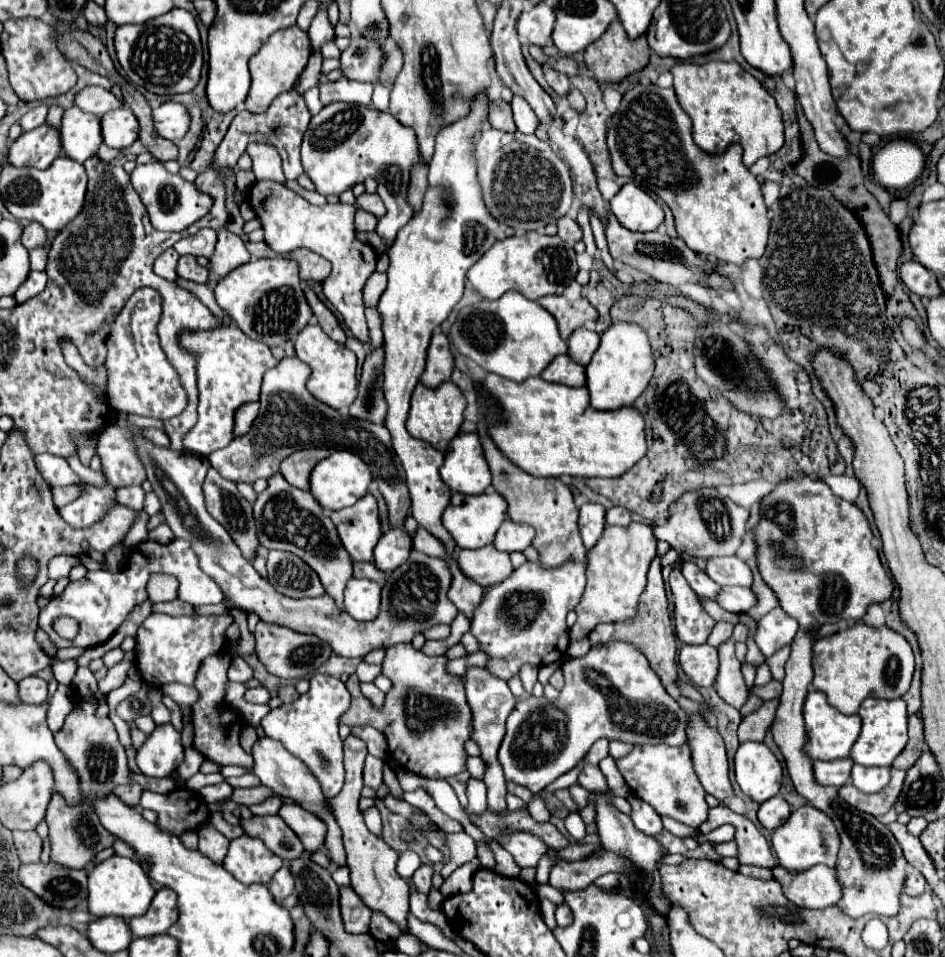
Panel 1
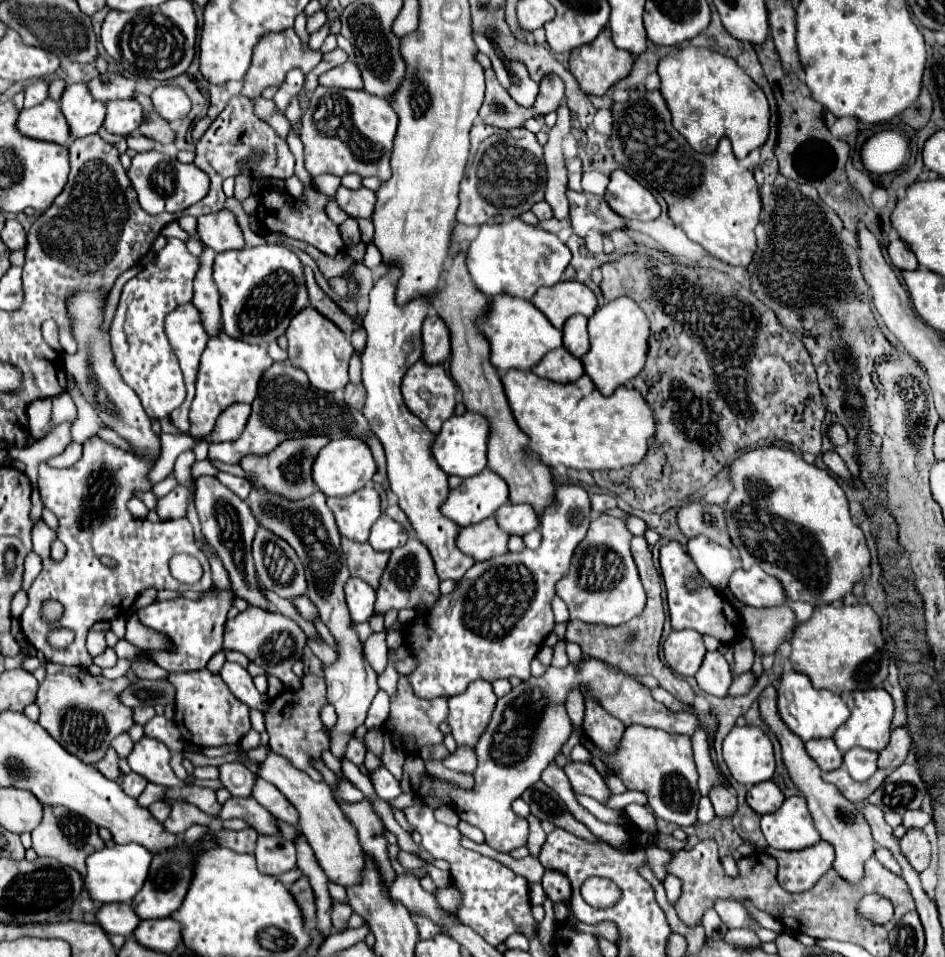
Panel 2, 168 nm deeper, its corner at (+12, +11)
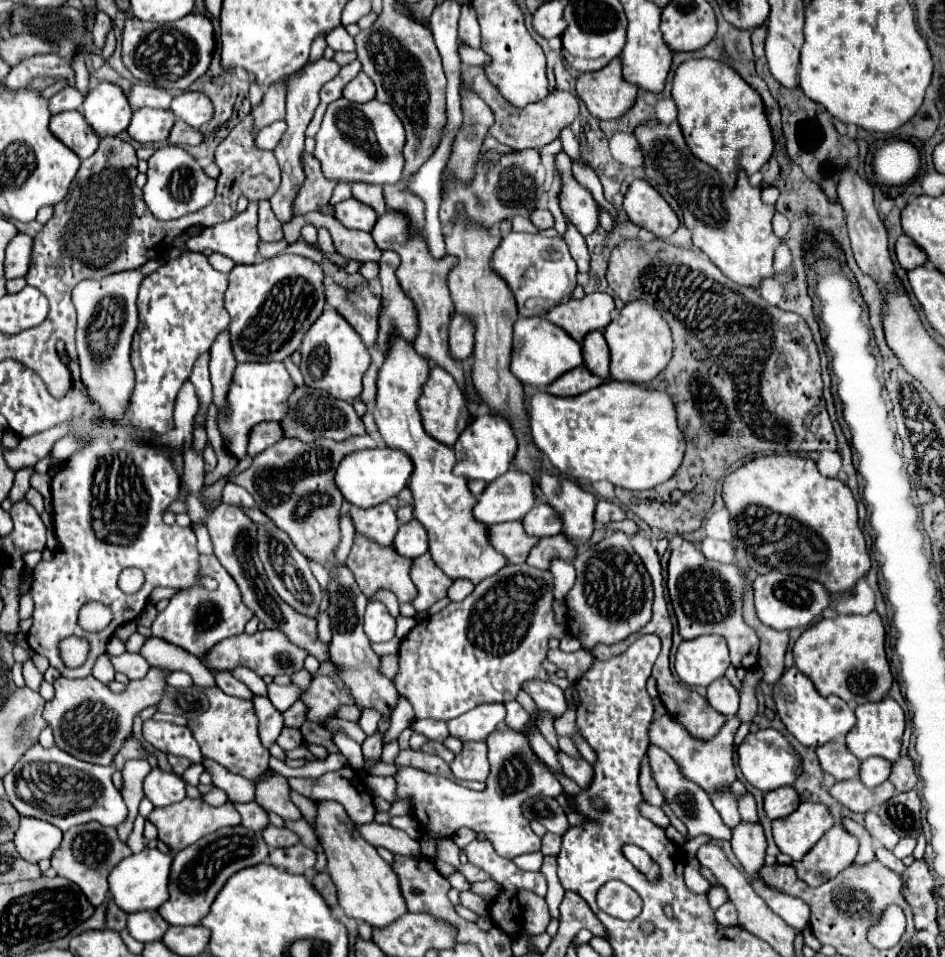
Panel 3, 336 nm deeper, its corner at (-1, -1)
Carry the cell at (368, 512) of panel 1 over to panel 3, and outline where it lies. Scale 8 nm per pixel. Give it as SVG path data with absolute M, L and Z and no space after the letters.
M388 502L372 508L350 508L350 516L354 520L356 532L368 536L370 540L378 542L380 546L390 546L396 532L398 532L398 518L396 512Z

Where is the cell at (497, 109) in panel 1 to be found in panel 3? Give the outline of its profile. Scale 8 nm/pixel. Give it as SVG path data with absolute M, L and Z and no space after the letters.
M468 66L462 72L462 86L466 90L470 90L470 86L472 86L472 90L494 112L494 124L490 126L488 134L494 136L498 142L514 148L514 150L526 150L526 148L540 150L542 146L554 142L560 136L560 130L564 126L570 126L572 120L578 116L578 100L570 92L552 92L544 100L540 100L536 104L528 104L528 108L516 108L514 104L504 100L504 96L488 82L484 70L478 66Z

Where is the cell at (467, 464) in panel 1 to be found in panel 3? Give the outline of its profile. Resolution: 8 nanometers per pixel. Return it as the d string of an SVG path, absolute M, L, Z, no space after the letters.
M498 414L474 416L472 424L458 436L458 440L454 444L454 452L458 456L454 474L466 476L468 480L478 478L484 482L492 482L494 478L498 478L500 474L504 474L508 470L510 462L516 456L516 450L518 450L516 434L504 416L498 416Z

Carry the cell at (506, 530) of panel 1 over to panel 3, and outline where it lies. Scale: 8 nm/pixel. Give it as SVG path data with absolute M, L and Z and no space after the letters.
M538 502L524 518L522 518L522 524L524 524L524 530L530 534L530 536L538 536L538 538L544 538L544 536L554 536L554 534L560 534L562 532L562 520L560 516L556 514L556 510L546 504L546 502Z

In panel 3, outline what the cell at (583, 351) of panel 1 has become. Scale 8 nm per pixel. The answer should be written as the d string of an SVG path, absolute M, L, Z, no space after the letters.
M590 332L584 342L582 342L582 354L584 354L584 364L586 368L608 380L610 378L610 348L608 348L608 342L604 340L602 332Z

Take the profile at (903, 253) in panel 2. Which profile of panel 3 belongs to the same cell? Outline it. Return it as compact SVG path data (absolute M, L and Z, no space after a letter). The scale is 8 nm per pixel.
M902 234L898 240L896 240L896 260L900 262L900 266L904 270L912 270L916 266L922 266L926 264L926 252L906 234Z

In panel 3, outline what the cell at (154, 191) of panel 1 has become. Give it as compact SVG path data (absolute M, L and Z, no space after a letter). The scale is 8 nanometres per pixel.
M164 146L158 148L150 158L148 158L148 182L142 188L144 190L144 200L150 208L150 212L160 218L160 220L176 220L180 216L186 216L190 212L196 212L204 206L208 206L214 200L214 188L216 180L208 178L204 170L198 166L192 154L188 154L180 146Z

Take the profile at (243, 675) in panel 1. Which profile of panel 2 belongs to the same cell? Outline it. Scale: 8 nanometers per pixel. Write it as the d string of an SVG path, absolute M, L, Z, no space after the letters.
M225 662L219 674L221 674L223 682L229 686L229 690L241 702L245 702L249 708L257 708L261 712L267 710L269 696L257 692L257 688L253 686L253 680L251 680L249 672L241 664L237 664L237 662Z

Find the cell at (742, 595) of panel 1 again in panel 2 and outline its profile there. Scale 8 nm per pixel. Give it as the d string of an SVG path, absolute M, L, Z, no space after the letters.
M757 566L751 570L735 570L727 588L739 602L753 608L771 608L785 602L785 592L779 580L765 574Z

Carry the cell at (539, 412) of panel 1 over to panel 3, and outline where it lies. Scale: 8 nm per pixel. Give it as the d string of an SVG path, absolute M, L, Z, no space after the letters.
M616 380L572 398L534 394L530 428L538 450L568 478L608 480L626 490L650 490L670 480L680 468L686 448L672 398L666 392Z

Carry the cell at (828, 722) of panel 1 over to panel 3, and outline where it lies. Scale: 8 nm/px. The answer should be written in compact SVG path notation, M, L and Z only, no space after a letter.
M788 668L782 678L774 684L772 690L774 696L774 704L776 704L776 712L782 718L784 726L788 728L788 732L792 736L796 736L804 746L812 746L818 748L830 740L842 738L846 736L852 726L856 724L856 716L854 712L848 708L848 704L844 700L840 700L838 696L820 696L814 688L814 684L796 668Z

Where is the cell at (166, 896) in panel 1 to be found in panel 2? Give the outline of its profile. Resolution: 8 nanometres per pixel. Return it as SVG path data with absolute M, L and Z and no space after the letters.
M191 848L169 850L169 852L153 856L149 876L147 876L147 884L141 888L141 892L131 902L131 906L135 908L135 914L141 920L167 918L181 906L181 902L185 898L185 892L189 888L191 876L193 876L193 858L191 856L193 856Z

